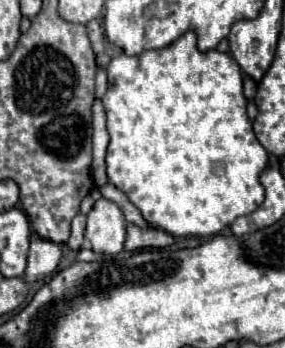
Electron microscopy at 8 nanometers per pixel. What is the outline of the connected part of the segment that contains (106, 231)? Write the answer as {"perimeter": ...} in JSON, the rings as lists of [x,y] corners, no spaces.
{"perimeter":[[[100,198],[88,214],[86,240],[90,240],[92,250],[98,254],[118,254],[124,250],[126,220],[118,204]]]}

